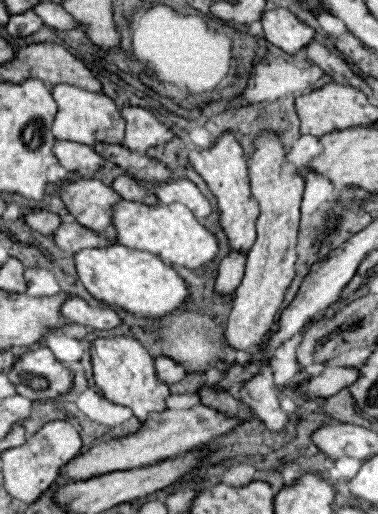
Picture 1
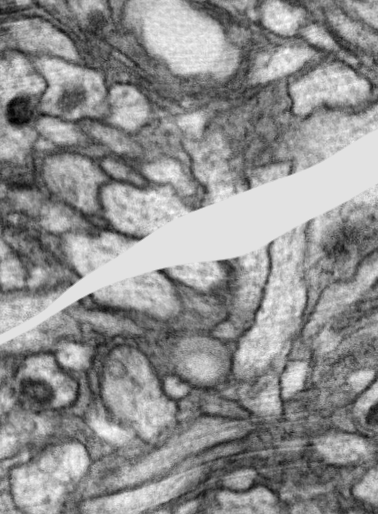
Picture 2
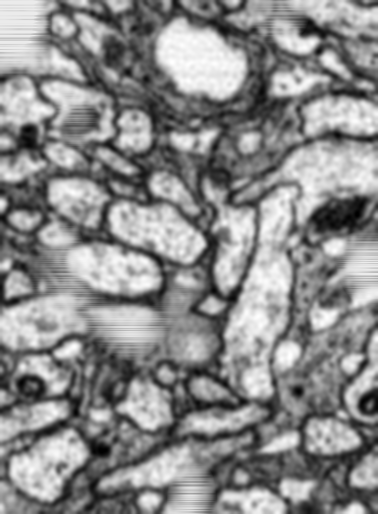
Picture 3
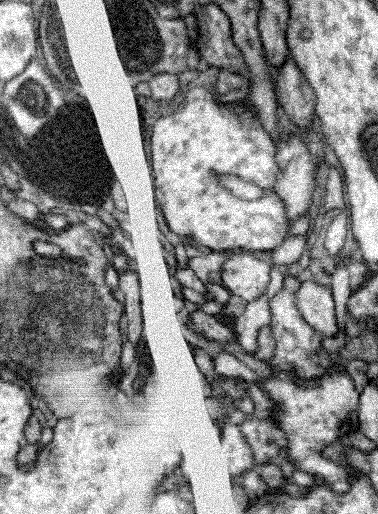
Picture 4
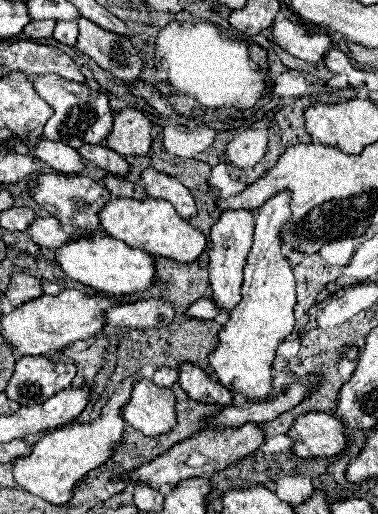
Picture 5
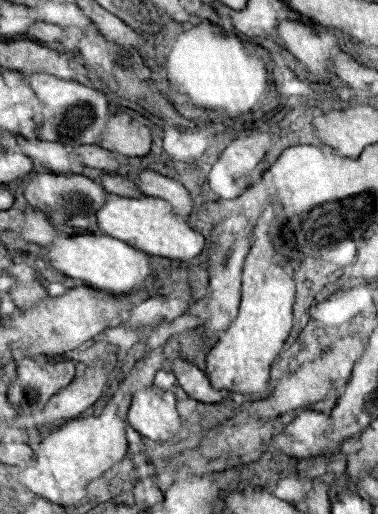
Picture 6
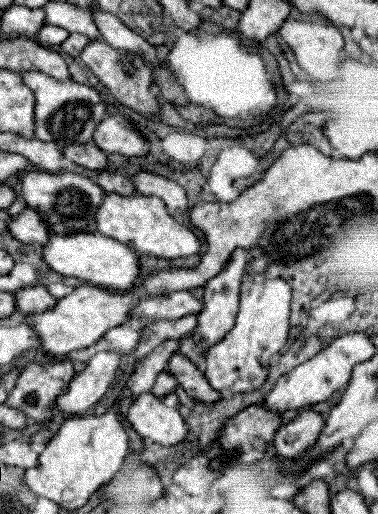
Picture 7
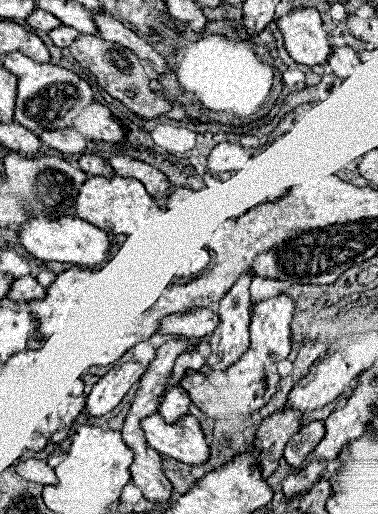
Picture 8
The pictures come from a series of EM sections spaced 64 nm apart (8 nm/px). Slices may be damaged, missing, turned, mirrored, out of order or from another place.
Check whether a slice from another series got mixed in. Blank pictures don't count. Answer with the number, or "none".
4

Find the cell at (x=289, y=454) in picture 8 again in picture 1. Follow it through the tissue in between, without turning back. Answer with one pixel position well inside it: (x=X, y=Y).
(x=335, y=441)

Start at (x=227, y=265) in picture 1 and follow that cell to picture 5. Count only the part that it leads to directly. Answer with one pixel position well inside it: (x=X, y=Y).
(x=204, y=310)

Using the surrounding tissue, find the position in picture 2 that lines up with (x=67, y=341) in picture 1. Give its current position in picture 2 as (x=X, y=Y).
(x=69, y=345)

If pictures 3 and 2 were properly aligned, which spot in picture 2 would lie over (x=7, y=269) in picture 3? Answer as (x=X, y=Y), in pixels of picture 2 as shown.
(x=2, y=259)

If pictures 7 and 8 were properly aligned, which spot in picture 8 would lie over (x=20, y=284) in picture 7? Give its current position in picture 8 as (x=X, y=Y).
(x=5, y=269)

